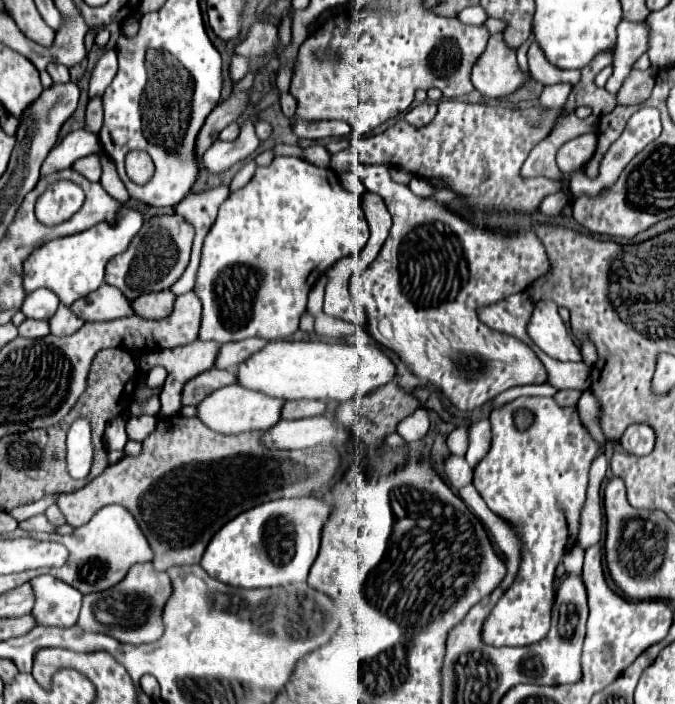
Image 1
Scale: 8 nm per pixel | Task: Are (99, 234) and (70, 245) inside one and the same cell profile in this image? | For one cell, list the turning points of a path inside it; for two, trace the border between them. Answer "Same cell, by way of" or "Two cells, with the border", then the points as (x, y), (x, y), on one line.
Same cell, by way of (87, 252)

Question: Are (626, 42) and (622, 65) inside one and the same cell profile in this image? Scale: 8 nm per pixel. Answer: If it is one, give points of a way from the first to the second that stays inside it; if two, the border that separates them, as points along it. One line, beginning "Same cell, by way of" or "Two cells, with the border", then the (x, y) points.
Same cell, by way of (623, 54)

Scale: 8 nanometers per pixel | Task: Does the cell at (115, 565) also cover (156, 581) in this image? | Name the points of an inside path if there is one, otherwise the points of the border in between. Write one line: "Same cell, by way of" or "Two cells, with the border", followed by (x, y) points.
Two cells, with the border (84, 595), (110, 590), (113, 586), (123, 581), (131, 566), (152, 562)

